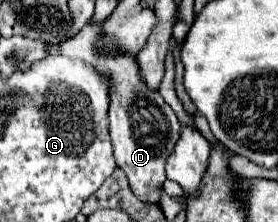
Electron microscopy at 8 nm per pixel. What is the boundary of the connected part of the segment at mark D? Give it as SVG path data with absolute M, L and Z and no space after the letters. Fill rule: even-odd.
M90 19L80 29L74 39L68 39L57 45L50 46L48 55L65 56L70 59L84 59L86 63L94 65L102 75L108 75L108 119L110 119L110 137L114 147L114 159L116 165L126 173L132 191L144 199L146 203L158 205L158 191L166 179L164 163L170 155L176 137L180 133L180 121L170 109L170 105L162 99L158 91L152 91L140 75L140 65L136 59L136 53L126 51L96 51L96 43L100 41L100 31L106 21ZM132 111L132 113L130 113Z

